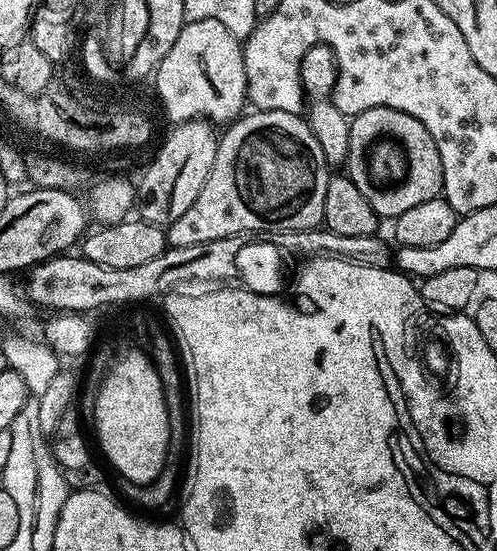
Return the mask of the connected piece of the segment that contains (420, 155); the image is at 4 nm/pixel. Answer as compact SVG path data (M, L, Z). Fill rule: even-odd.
M385 105L370 107L351 118L346 176L366 195L381 219L394 219L426 199L439 197L444 188L442 159L428 128L414 115Z

